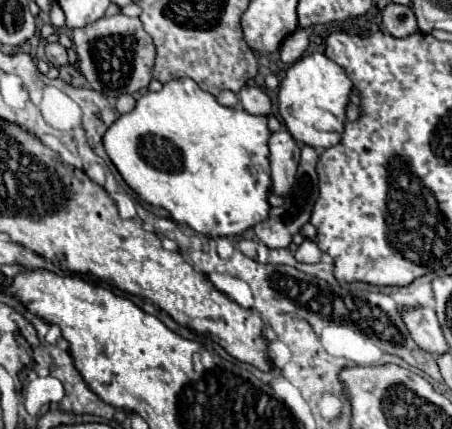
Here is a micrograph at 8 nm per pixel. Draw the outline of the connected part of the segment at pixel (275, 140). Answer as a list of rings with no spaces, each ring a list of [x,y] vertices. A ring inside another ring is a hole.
[[[276,131],[270,137],[270,167],[272,167],[272,191],[286,197],[294,185],[296,167],[300,161],[300,147],[288,131]]]

